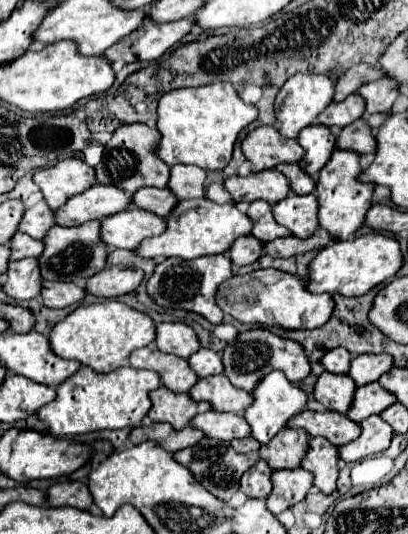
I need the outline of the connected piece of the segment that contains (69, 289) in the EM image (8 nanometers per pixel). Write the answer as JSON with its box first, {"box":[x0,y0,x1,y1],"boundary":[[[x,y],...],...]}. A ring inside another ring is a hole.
{"box":[40,281,86,307],"boundary":[[[42,281],[42,291],[40,291],[40,301],[44,307],[66,307],[72,303],[82,301],[86,291],[78,285],[66,283],[66,281]]]}

